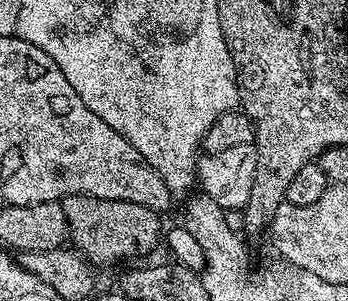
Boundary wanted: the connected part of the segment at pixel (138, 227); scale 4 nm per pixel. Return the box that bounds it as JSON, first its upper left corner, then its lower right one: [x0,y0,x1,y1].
[61,194,161,263]

